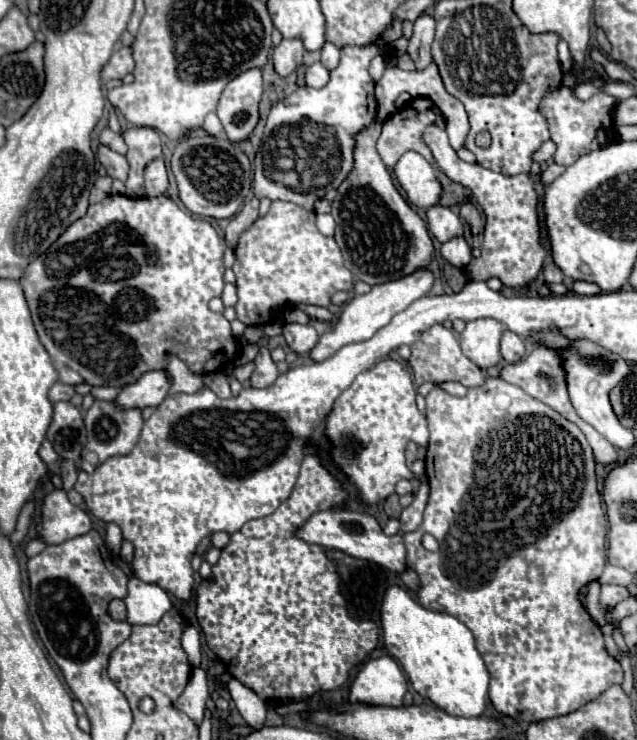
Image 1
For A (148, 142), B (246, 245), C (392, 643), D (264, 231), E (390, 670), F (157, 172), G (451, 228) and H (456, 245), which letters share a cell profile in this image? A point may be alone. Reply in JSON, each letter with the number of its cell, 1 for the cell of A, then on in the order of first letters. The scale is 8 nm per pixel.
{"A":1,"B":2,"C":3,"D":2,"E":4,"F":5,"G":6,"H":7}

